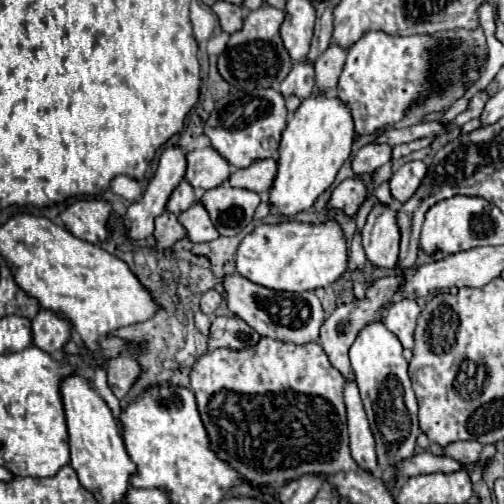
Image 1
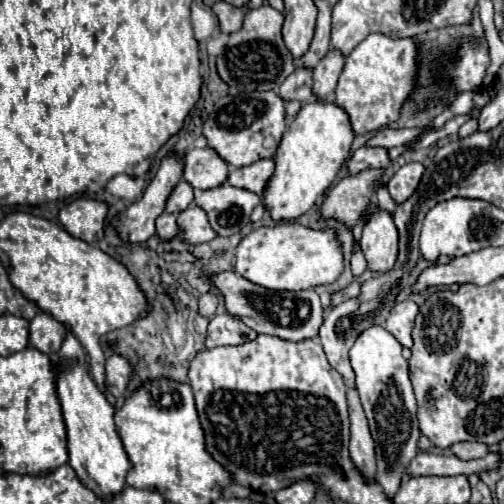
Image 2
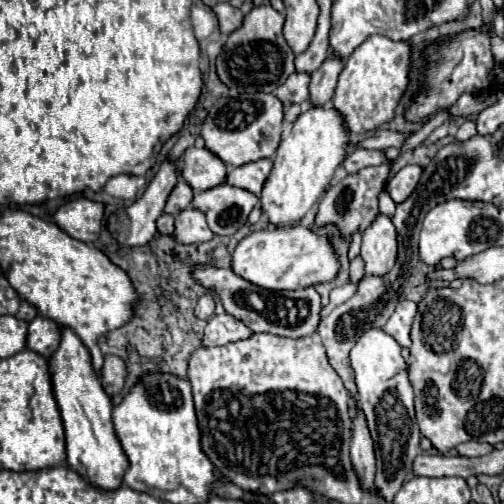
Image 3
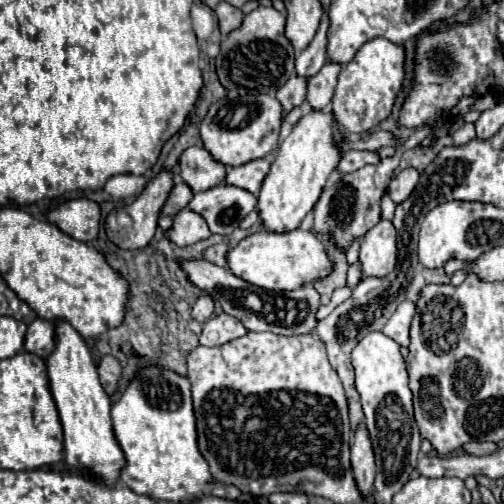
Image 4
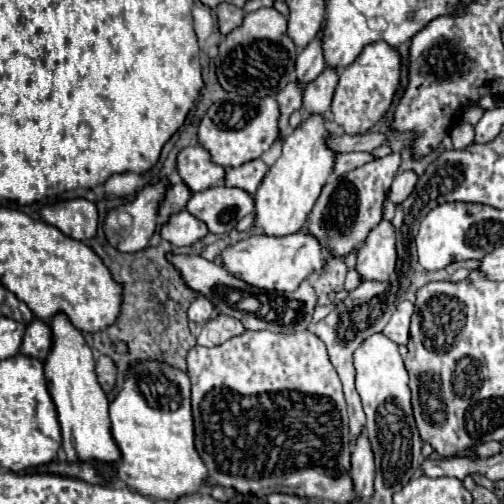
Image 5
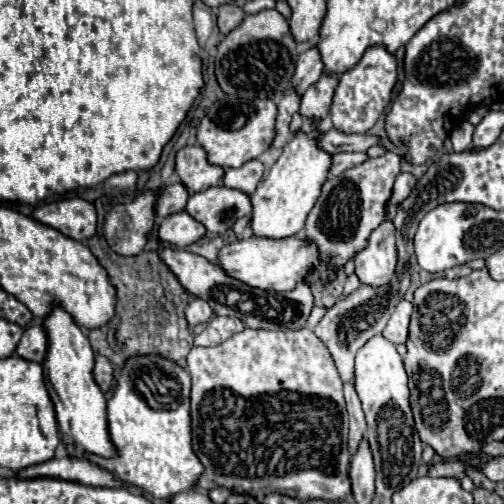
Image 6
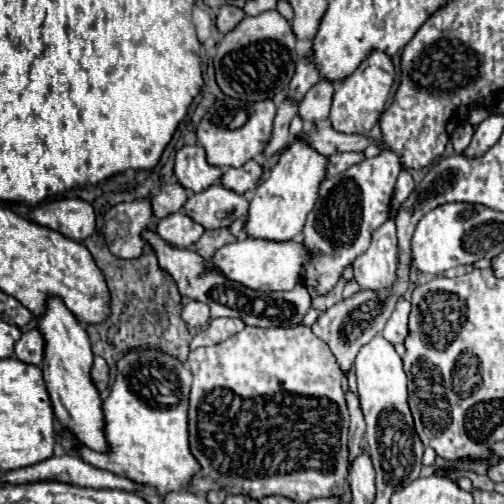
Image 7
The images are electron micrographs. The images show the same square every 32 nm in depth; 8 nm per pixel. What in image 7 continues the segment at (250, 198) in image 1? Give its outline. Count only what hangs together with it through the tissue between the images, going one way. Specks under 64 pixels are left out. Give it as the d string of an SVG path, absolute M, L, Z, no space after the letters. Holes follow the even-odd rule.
M214 184L192 194L182 212L192 216L192 220L202 224L206 230L222 230L248 214L248 200L234 190Z

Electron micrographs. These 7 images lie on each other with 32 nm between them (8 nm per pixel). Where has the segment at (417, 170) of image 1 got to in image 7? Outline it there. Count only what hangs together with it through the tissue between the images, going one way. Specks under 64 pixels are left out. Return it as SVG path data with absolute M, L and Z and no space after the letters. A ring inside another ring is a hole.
M402 170L402 172L400 172L400 176L398 176L398 180L396 180L396 186L394 186L392 206L394 206L394 208L398 208L398 206L400 206L400 204L410 196L412 188L414 188L414 178L412 178L406 170Z

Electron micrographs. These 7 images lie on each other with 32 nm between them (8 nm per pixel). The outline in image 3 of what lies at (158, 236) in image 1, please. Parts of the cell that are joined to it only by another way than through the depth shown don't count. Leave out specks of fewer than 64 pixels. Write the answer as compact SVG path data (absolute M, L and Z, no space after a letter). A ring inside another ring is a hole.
M162 214L156 220L156 226L158 226L158 232L162 236L172 236L174 234L174 216L172 214Z

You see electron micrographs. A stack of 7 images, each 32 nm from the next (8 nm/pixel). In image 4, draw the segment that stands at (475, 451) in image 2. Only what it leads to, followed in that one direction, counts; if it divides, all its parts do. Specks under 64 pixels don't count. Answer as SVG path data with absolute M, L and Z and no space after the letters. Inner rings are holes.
M468 442L466 446L462 446L462 452L470 454L470 456L486 456L496 452L496 444L492 442Z

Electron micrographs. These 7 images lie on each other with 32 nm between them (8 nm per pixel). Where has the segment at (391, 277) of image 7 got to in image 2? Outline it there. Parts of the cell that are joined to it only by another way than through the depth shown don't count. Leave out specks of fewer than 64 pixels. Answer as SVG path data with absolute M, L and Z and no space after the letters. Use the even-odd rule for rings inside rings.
M378 208L368 218L360 246L370 270L378 270L378 272L392 270L398 258L398 230L392 220L392 212Z

